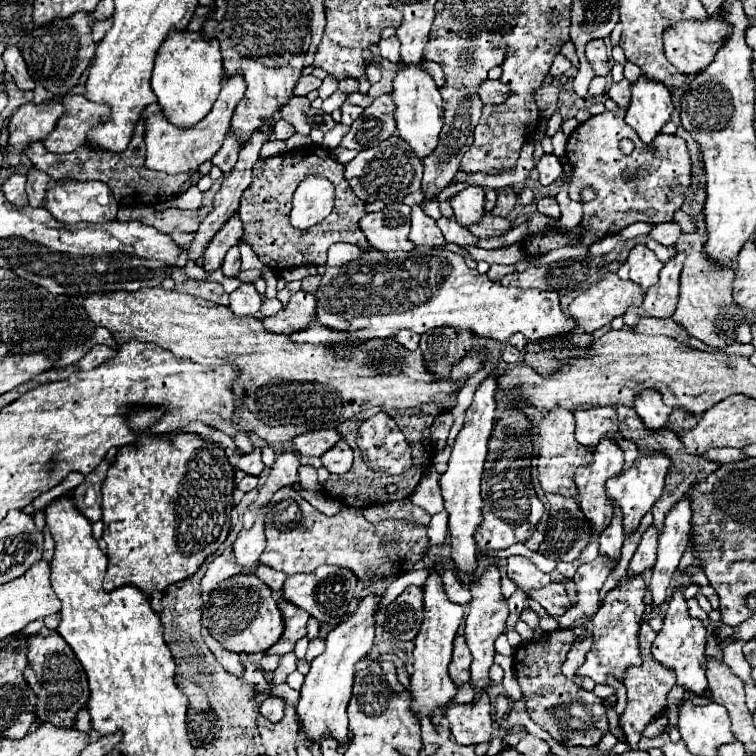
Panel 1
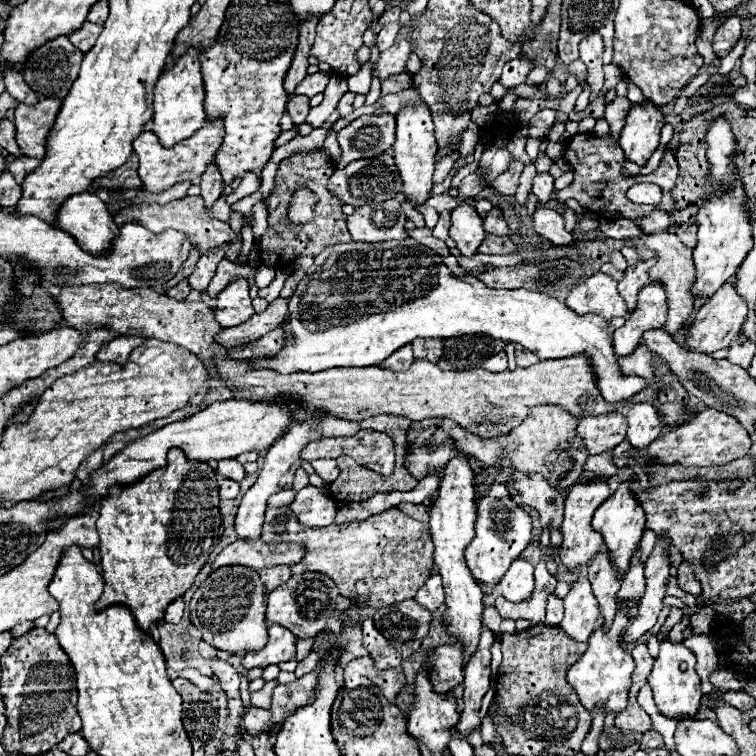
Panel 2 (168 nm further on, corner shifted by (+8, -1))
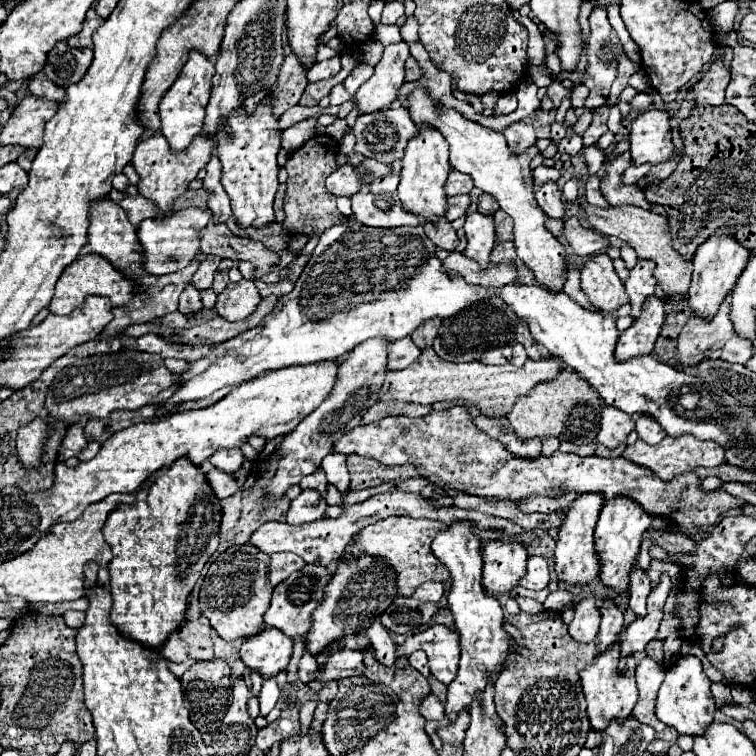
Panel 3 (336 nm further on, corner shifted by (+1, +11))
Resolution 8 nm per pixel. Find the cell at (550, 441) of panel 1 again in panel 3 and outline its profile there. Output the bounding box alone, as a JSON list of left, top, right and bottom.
[507,372,601,442]

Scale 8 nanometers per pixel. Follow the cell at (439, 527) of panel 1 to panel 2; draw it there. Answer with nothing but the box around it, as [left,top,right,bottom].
[362,620,402,670]

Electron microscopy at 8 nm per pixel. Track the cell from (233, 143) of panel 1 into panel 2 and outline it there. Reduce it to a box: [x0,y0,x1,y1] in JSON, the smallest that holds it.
[200,164,222,208]

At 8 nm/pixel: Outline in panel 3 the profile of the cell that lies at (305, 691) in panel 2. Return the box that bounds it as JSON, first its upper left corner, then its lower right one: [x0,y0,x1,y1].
[311,648,363,686]

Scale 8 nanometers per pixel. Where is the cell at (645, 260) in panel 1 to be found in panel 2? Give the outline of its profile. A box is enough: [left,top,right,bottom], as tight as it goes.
[618,260,654,312]

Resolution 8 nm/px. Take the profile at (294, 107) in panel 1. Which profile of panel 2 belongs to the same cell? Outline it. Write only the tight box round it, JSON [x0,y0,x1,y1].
[286,96,310,124]

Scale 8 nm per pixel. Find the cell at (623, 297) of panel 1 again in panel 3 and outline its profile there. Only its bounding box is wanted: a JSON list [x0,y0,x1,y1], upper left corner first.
[581,254,629,312]

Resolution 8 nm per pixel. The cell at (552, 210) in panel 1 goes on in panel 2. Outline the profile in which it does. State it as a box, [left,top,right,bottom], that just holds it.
[532,206,574,246]

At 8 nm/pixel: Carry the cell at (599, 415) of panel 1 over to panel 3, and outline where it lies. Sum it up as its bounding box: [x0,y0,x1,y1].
[597,406,635,448]

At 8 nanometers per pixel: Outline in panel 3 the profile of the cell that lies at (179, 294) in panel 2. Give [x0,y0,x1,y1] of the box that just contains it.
[179,284,203,316]

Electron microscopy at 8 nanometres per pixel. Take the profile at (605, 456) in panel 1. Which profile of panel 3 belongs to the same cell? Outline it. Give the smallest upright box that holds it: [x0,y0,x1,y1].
[555,492,605,586]

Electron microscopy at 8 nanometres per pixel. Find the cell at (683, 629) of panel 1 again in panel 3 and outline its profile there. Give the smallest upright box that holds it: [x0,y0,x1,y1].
[657,656,715,734]

